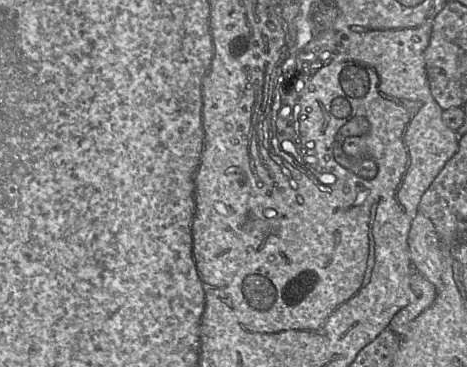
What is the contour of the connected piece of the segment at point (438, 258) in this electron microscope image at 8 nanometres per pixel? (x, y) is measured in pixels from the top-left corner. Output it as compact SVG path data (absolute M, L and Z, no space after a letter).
M418 212L412 220L408 234L408 247L413 271L418 271L433 283L437 292L443 287L442 243L432 221L422 212Z

